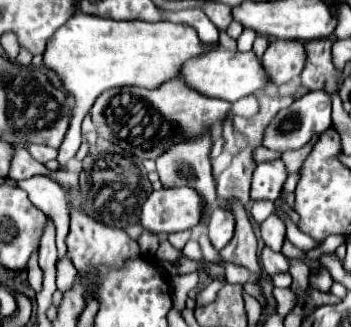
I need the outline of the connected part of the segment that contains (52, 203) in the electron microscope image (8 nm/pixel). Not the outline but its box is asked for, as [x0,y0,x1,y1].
[18,176,70,260]

